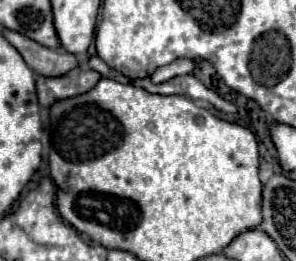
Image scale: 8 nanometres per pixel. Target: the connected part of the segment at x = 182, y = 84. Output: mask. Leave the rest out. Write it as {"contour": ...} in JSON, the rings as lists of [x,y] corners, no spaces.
{"contour":[[[181,75],[181,77],[175,77],[175,79],[169,79],[161,85],[155,85],[151,83],[151,79],[137,79],[135,85],[147,89],[149,93],[161,93],[161,95],[185,95],[189,99],[207,99],[209,103],[213,103],[219,111],[227,114],[237,113],[236,105],[225,101],[217,91],[205,87],[195,75]]]}

